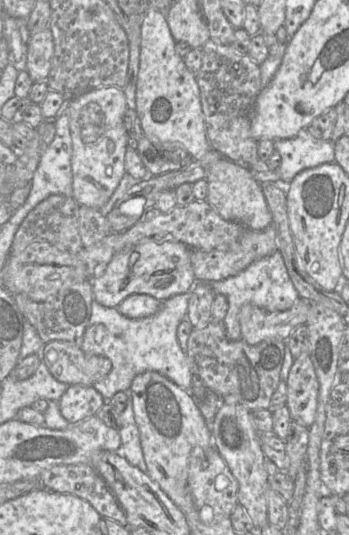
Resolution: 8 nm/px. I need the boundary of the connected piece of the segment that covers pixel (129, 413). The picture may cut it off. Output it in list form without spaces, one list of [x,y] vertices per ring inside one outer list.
[[[130,389],[124,391],[128,395],[125,409],[120,413],[117,430],[121,437],[120,453],[128,462],[148,473],[143,450],[140,443],[140,433],[134,419],[133,402]]]

